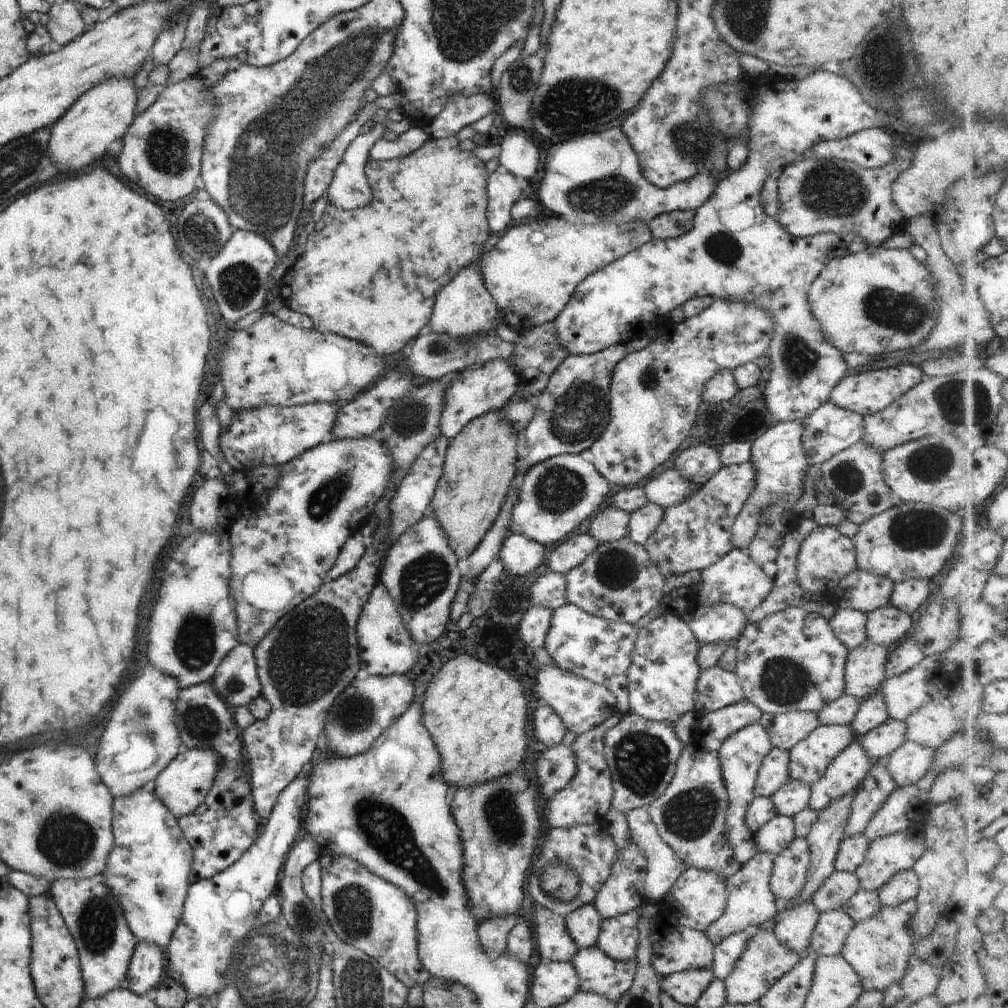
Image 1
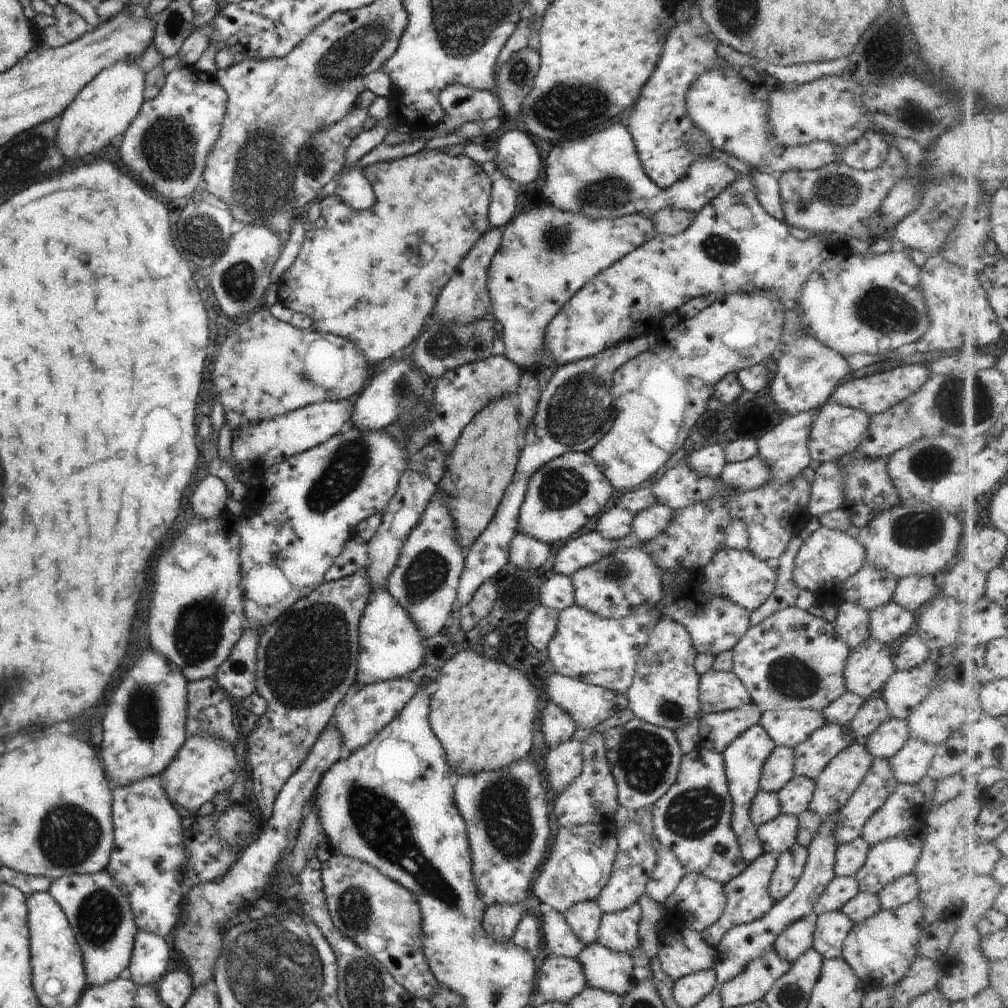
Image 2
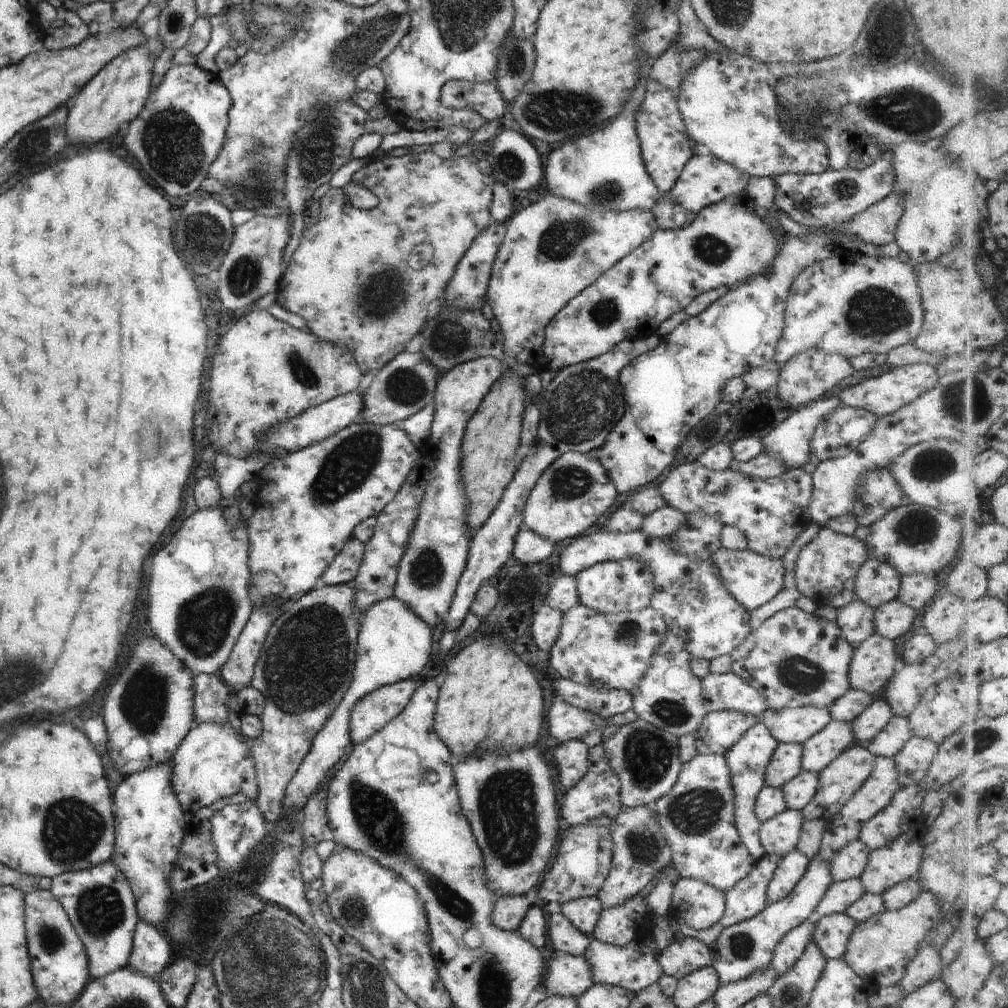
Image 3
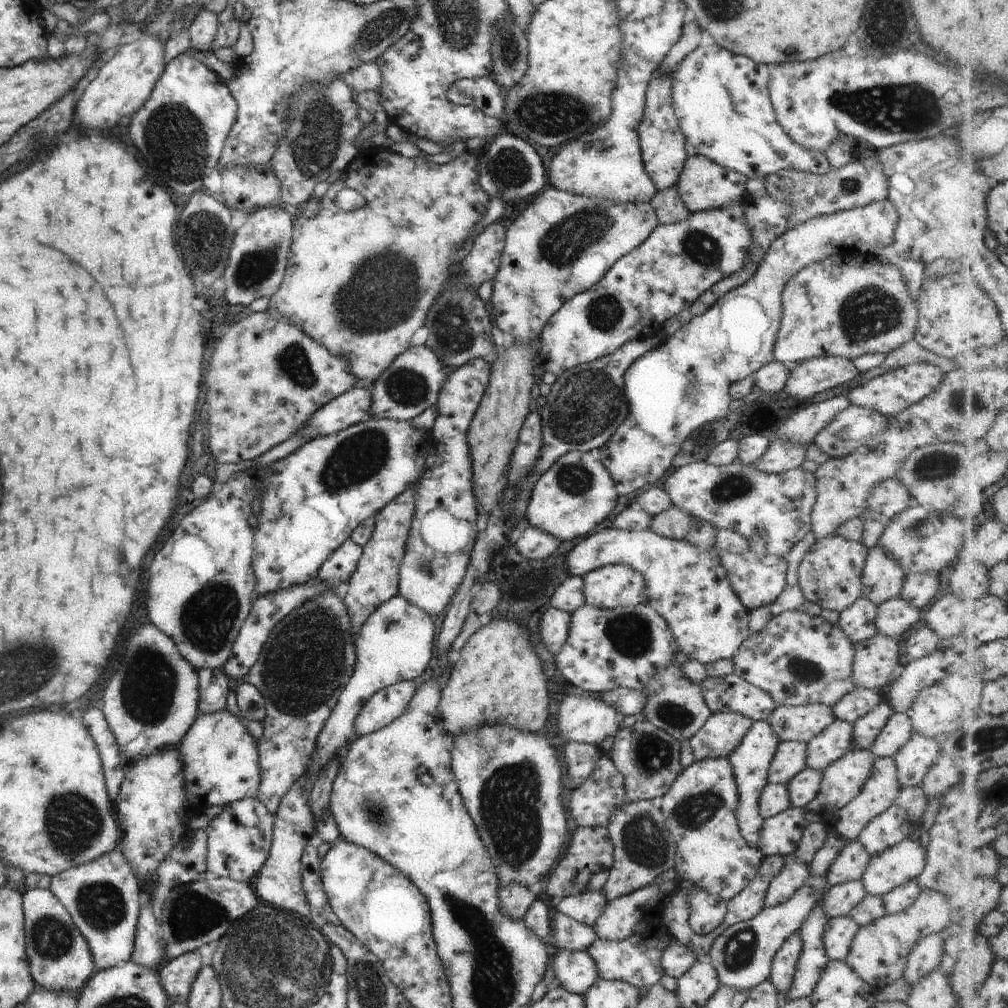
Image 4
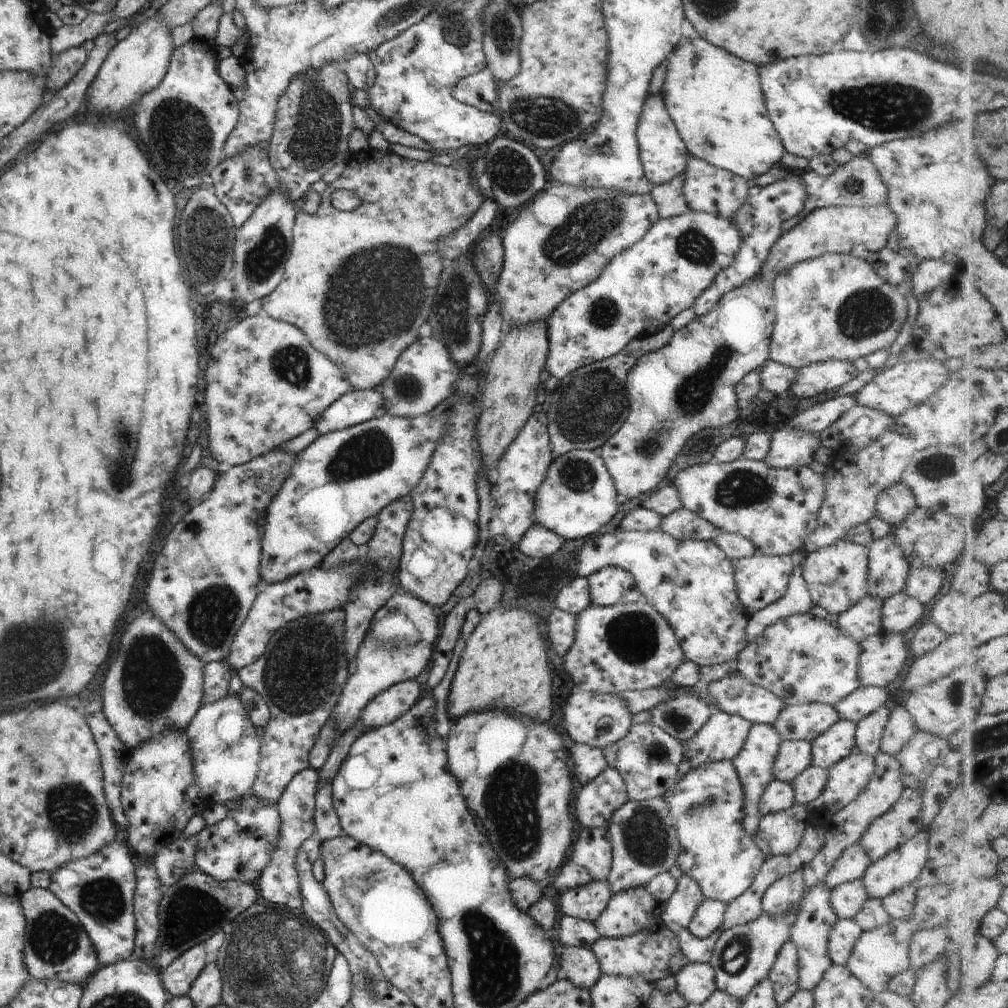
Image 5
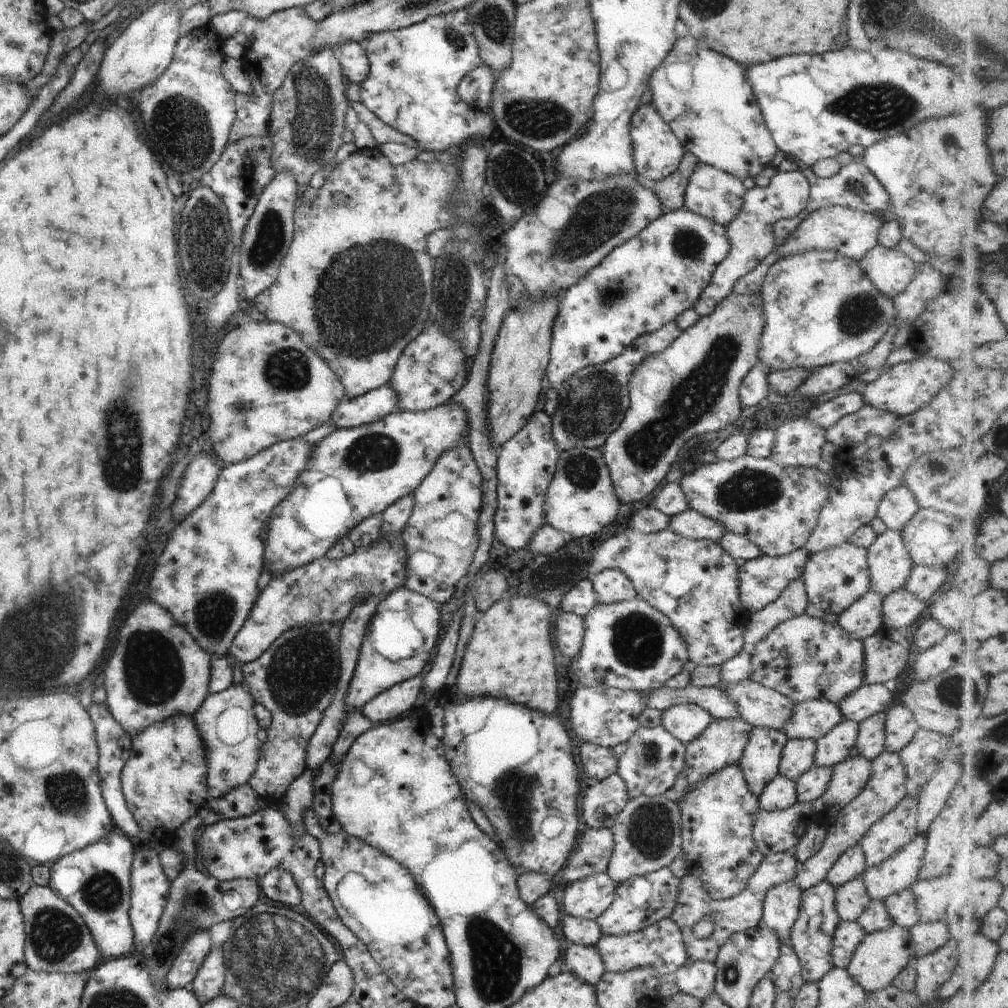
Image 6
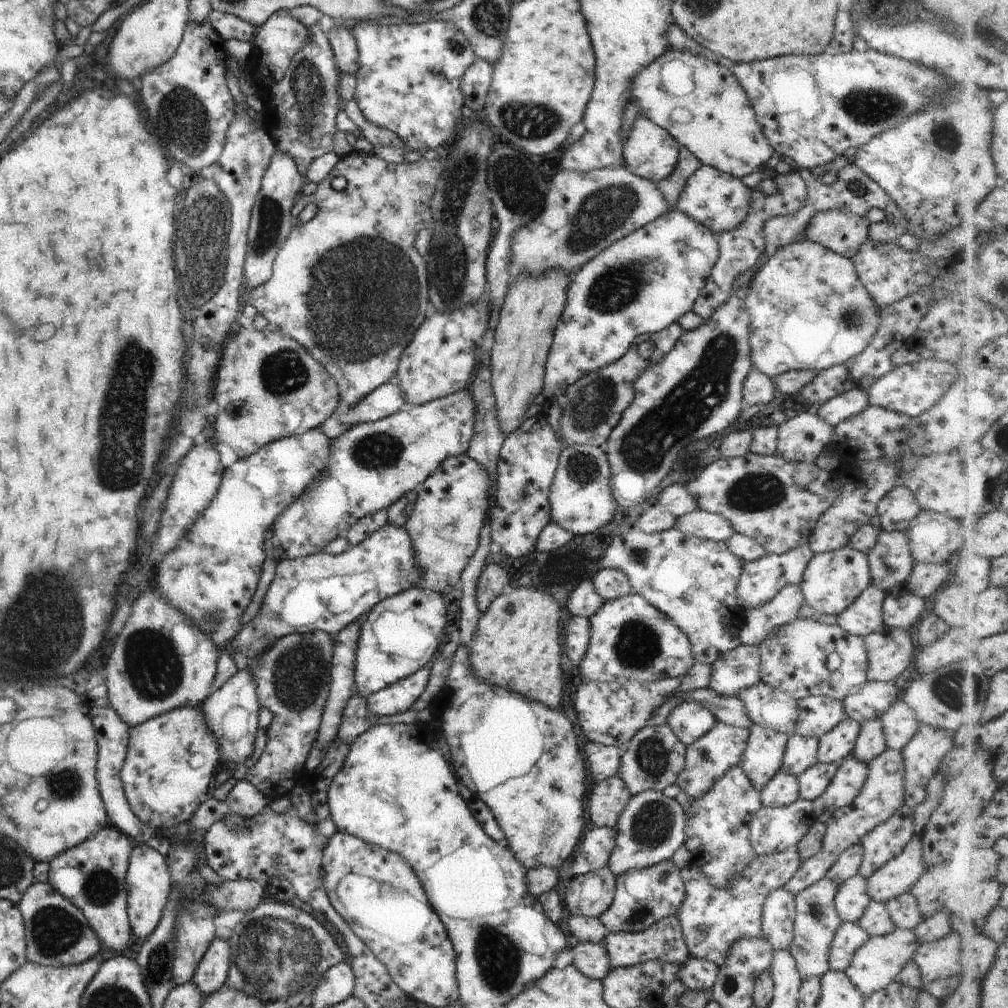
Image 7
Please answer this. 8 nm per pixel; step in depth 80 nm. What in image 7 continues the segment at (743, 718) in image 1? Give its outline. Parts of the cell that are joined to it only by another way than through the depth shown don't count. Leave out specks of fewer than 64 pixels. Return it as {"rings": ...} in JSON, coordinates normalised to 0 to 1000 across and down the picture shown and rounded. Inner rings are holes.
{"rings":[[[710,717],[708,722],[702,725],[702,728],[681,741],[679,764],[673,767],[670,777],[677,786],[684,790],[686,795],[694,792],[724,761],[734,758],[742,731],[743,724],[741,722]]]}

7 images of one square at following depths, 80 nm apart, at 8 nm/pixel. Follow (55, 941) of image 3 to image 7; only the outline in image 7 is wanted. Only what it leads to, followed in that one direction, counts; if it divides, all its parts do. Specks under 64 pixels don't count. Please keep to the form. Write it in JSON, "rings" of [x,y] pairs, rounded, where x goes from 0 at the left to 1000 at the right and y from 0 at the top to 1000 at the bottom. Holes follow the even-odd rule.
{"rings":[[[34,875],[17,897],[24,912],[28,955],[45,959],[70,959],[88,953],[99,944],[99,936],[85,910],[50,876]]]}

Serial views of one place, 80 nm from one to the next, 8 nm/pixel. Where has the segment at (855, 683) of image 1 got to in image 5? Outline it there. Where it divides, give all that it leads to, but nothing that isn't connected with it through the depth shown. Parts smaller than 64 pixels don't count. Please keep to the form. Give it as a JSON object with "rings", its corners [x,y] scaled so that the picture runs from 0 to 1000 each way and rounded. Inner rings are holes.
{"rings":[[[877,625],[855,636],[850,665],[854,681],[884,683],[903,649],[899,638],[896,630]]]}

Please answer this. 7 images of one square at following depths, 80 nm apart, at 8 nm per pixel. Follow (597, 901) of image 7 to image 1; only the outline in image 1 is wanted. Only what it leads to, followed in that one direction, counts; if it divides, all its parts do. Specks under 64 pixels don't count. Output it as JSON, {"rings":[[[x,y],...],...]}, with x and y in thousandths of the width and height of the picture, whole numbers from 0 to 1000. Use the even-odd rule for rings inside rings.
{"rings":[[[587,896],[572,901],[561,909],[563,927],[574,942],[590,938],[597,914],[598,911]]]}

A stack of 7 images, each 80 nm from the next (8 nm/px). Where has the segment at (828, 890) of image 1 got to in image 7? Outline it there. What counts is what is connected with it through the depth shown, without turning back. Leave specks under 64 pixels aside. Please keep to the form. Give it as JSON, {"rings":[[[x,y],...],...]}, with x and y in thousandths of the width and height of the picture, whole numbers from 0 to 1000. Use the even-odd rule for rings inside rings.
{"rings":[[[853,866],[836,875],[827,890],[831,909],[842,916],[850,916],[855,911],[863,894],[858,871]]]}

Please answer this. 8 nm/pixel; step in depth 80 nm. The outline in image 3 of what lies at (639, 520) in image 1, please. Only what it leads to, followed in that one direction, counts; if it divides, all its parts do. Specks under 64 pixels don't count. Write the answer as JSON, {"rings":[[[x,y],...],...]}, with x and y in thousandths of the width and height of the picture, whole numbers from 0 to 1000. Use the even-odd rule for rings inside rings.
{"rings":[[[659,501],[645,510],[638,511],[636,526],[642,533],[658,535],[678,519],[680,510],[668,502]]]}

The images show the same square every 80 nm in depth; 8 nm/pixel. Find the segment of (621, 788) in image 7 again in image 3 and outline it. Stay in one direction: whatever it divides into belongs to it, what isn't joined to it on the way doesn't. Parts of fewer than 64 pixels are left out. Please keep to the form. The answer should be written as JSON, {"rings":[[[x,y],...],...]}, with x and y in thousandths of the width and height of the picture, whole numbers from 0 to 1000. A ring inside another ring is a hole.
{"rings":[[[594,737],[584,742],[581,768],[560,788],[558,800],[555,800],[555,810],[562,813],[562,817],[565,820],[575,818],[603,820],[618,802],[615,783],[613,769],[605,760],[598,739]]]}

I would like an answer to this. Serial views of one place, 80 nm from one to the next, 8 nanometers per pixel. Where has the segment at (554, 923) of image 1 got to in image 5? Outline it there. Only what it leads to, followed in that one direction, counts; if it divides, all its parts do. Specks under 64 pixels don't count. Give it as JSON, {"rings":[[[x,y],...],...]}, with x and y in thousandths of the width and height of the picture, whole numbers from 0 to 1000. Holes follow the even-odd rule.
{"rings":[[[559,908],[554,919],[554,933],[564,939],[585,941],[589,935],[596,930],[589,916],[571,910]]]}

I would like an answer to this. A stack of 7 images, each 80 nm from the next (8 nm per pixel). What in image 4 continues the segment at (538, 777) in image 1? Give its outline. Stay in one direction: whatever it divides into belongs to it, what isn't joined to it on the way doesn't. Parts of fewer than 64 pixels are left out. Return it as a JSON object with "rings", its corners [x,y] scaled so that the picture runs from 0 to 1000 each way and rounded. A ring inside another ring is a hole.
{"rings":[[[567,735],[562,737],[558,750],[562,758],[563,780],[569,782],[578,777],[590,763],[590,758],[594,755],[595,743],[588,738]]]}

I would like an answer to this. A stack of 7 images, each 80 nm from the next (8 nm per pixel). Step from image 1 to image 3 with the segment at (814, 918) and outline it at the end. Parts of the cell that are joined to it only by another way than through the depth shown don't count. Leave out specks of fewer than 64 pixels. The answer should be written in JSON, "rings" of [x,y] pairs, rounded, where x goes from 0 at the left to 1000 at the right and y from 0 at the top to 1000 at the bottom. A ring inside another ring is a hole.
{"rings":[[[808,912],[799,913],[772,934],[765,952],[765,960],[769,962],[772,970],[786,961],[796,948],[800,938],[807,933],[808,922]]]}

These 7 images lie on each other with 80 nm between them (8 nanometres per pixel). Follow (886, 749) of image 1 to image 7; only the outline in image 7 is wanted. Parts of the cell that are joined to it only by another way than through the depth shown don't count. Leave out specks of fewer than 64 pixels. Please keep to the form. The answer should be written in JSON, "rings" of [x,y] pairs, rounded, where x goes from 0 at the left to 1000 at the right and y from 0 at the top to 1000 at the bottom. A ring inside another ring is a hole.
{"rings":[[[893,692],[874,710],[881,743],[894,745],[909,728],[913,718],[908,706]]]}

